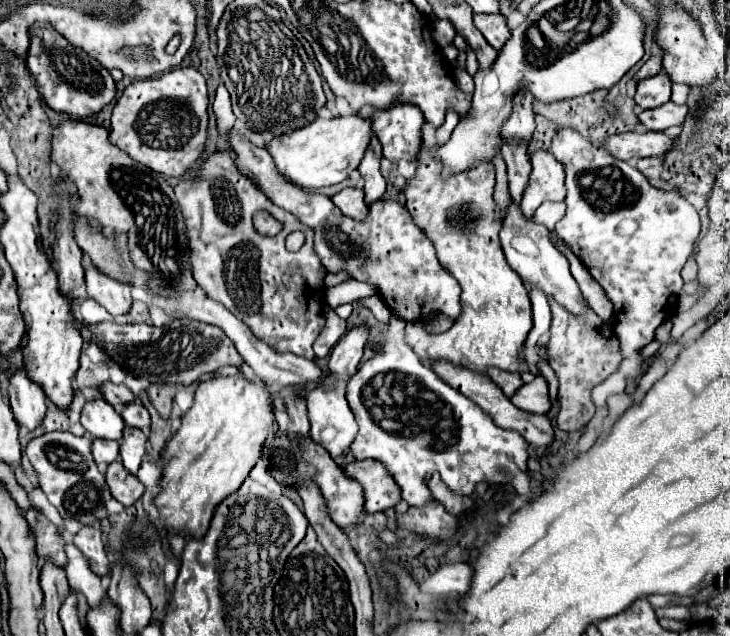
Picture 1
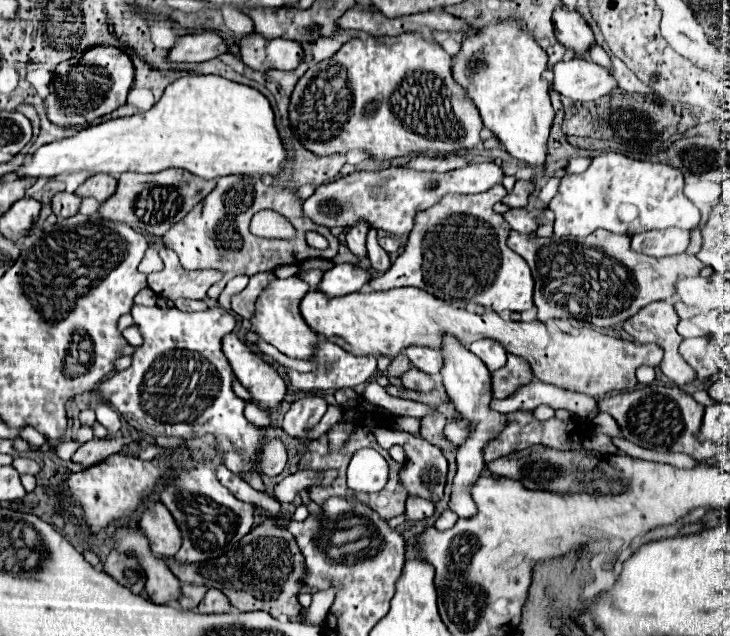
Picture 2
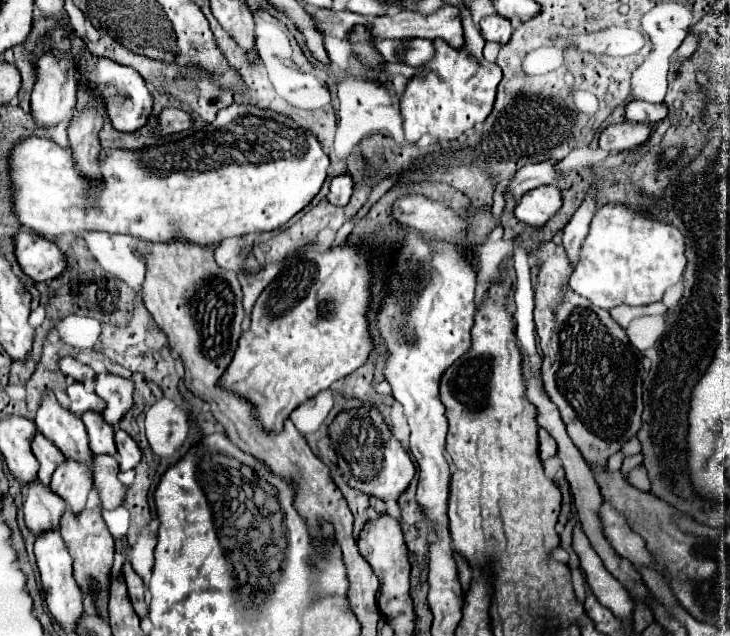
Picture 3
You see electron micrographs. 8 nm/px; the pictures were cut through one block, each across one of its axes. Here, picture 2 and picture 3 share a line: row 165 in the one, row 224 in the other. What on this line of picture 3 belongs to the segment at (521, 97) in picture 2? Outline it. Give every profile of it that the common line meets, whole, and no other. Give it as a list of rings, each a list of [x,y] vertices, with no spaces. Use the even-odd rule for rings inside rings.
[[[538,186],[522,196],[514,214],[520,222],[532,228],[542,228],[550,220],[550,216],[558,212],[560,206],[562,198],[556,186]]]

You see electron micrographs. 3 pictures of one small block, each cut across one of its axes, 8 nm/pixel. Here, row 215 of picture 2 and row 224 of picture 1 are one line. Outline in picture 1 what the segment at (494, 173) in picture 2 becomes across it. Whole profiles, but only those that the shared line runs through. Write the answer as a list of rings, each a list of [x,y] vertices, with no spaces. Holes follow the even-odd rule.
[[[232,130],[230,146],[238,156],[238,164],[258,178],[264,194],[314,230],[314,250],[330,274],[346,272],[350,278],[374,286],[390,312],[406,322],[424,322],[436,312],[448,316],[452,322],[458,320],[462,312],[460,284],[438,264],[434,244],[414,224],[404,204],[390,198],[376,200],[376,204],[370,204],[364,220],[354,220],[344,216],[328,196],[304,192],[286,182],[274,168],[272,156],[264,148],[250,144],[240,132]]]

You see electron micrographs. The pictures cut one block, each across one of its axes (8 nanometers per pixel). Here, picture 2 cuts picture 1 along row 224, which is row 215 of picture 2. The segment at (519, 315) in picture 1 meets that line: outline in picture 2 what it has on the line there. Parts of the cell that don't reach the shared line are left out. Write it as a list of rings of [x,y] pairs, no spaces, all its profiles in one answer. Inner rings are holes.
[[[496,184],[482,194],[446,194],[442,202],[438,202],[430,210],[420,212],[414,220],[414,228],[408,236],[404,252],[394,260],[392,268],[386,274],[376,276],[374,280],[368,282],[368,290],[382,292],[382,290],[392,290],[392,288],[402,288],[402,286],[414,286],[442,300],[454,298],[454,300],[476,302],[486,308],[492,308],[494,312],[504,312],[504,310],[524,312],[532,308],[534,306],[532,302],[534,280],[532,280],[530,268],[518,254],[514,254],[506,246],[510,226],[506,226],[506,220],[502,218],[502,214],[492,210],[492,206],[500,202],[506,194],[508,192],[502,184]]]

